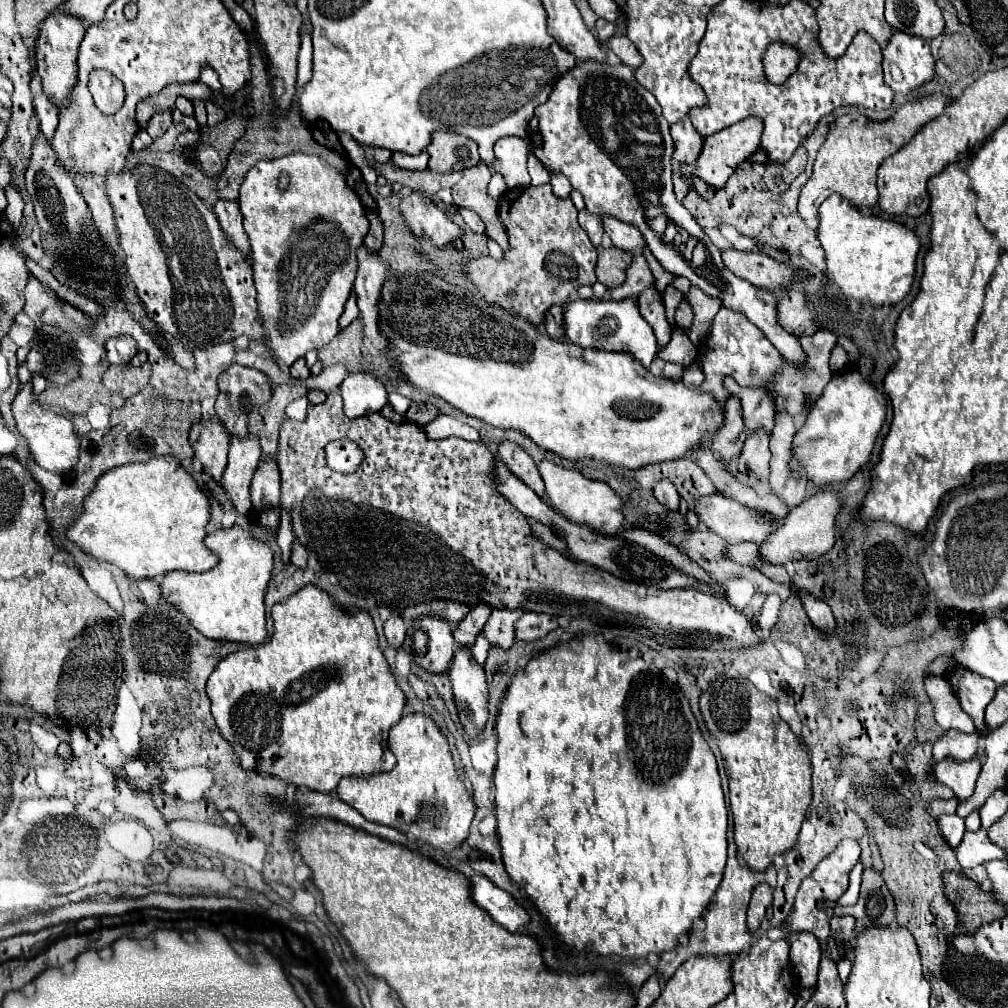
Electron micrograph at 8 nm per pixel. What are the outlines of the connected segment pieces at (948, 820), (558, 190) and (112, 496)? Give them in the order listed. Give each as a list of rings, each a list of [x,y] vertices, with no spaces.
[[[940,817],[938,827],[940,827],[940,831],[942,831],[946,843],[948,843],[952,849],[962,843],[964,831],[966,831],[964,819],[960,819],[960,817]]]
[[[550,173],[550,185],[552,185],[552,191],[556,197],[560,199],[566,199],[570,197],[570,191],[572,191],[572,185],[568,183],[568,179],[560,173]]]
[[[158,457],[148,463],[128,463],[98,477],[94,489],[84,499],[82,513],[66,527],[66,537],[86,555],[116,565],[130,579],[154,579],[168,571],[202,573],[216,565],[216,557],[204,547],[206,523],[210,519],[208,507],[206,495],[198,489],[192,475],[180,467],[178,459]]]

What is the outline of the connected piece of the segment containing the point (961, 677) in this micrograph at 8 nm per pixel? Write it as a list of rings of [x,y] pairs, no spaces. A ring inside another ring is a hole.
[[[954,665],[946,675],[946,679],[952,685],[952,691],[962,711],[966,711],[974,720],[975,726],[980,728],[978,733],[987,735],[989,731],[984,721],[985,710],[996,695],[996,683],[964,669],[962,665]]]

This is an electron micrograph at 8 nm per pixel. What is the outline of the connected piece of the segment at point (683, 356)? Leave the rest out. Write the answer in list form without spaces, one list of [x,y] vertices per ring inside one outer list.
[[[674,327],[670,343],[658,351],[658,357],[668,363],[678,363],[682,367],[690,367],[692,361],[696,359],[696,347],[692,345],[688,335],[680,327]]]

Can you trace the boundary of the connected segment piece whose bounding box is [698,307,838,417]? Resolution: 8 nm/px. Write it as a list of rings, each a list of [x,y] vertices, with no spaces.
[[[722,307],[712,321],[710,333],[700,351],[700,369],[704,373],[704,381],[698,391],[710,393],[720,405],[726,403],[732,393],[724,387],[724,379],[732,377],[740,387],[762,387],[766,389],[776,403],[776,413],[786,411],[792,417],[802,415],[808,405],[812,405],[832,379],[832,371],[828,367],[830,351],[836,345],[836,335],[830,331],[818,331],[814,335],[802,337],[802,351],[806,353],[804,363],[786,363],[782,355],[772,347],[766,335],[752,325],[744,315]]]

